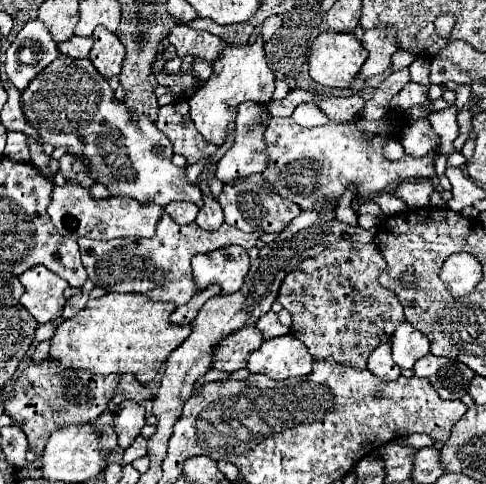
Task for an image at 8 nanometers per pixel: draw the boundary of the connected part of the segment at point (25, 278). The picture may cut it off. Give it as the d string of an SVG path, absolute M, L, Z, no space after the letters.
M44 265L30 267L18 279L26 289L20 301L40 325L56 321L62 315L64 309L62 291L68 287L64 279L48 271Z

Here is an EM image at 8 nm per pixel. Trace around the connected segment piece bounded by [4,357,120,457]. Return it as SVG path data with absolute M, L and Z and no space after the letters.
M46 357L42 363L30 361L12 387L12 393L18 395L14 395L14 399L10 395L4 401L4 411L16 421L16 425L22 427L30 441L30 449L36 453L36 457L40 457L52 431L66 425L96 421L96 417L108 409L108 399L116 395L118 381L120 375L88 375L88 371L60 371L60 363L56 363L52 357Z

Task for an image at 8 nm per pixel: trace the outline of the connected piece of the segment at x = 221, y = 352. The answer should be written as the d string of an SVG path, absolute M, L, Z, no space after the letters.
M242 327L240 331L226 335L216 345L216 351L212 353L212 369L234 373L242 367L246 367L246 357L250 351L260 347L262 335L260 331L252 327Z

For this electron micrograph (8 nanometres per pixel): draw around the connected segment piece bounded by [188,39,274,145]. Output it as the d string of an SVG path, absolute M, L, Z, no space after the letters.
M256 39L252 45L236 45L224 49L218 61L214 61L212 77L188 99L190 105L190 119L196 125L198 133L214 145L224 145L226 135L234 129L236 107L242 101L258 101L268 103L274 93L274 73L268 67L264 55L264 43Z

